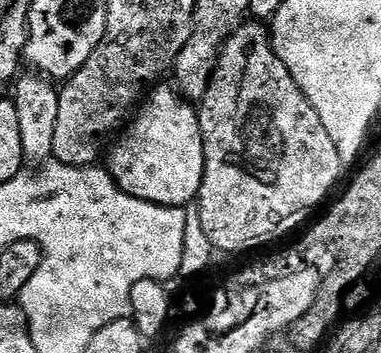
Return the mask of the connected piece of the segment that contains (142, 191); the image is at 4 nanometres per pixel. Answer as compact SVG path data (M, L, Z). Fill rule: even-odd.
M164 84L155 86L145 96L141 107L123 130L124 135L115 145L110 155L110 163L108 162L108 170L118 187L129 196L159 204L161 207L185 208L188 203L193 204L197 200L200 185L203 184L203 137L195 106L183 99L173 86L170 88Z

